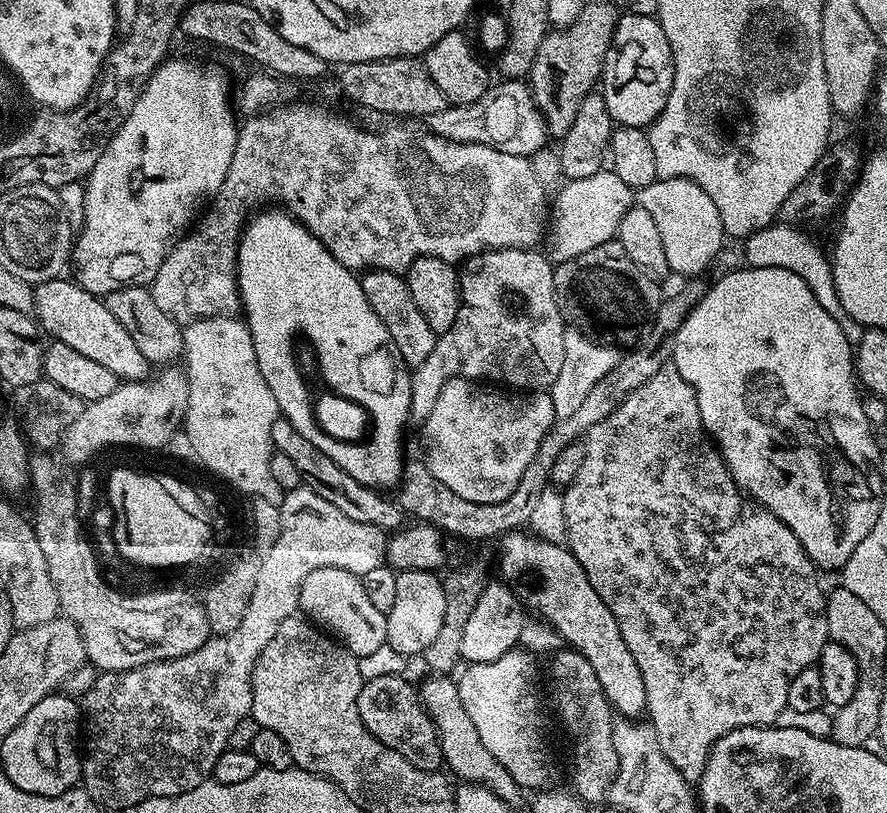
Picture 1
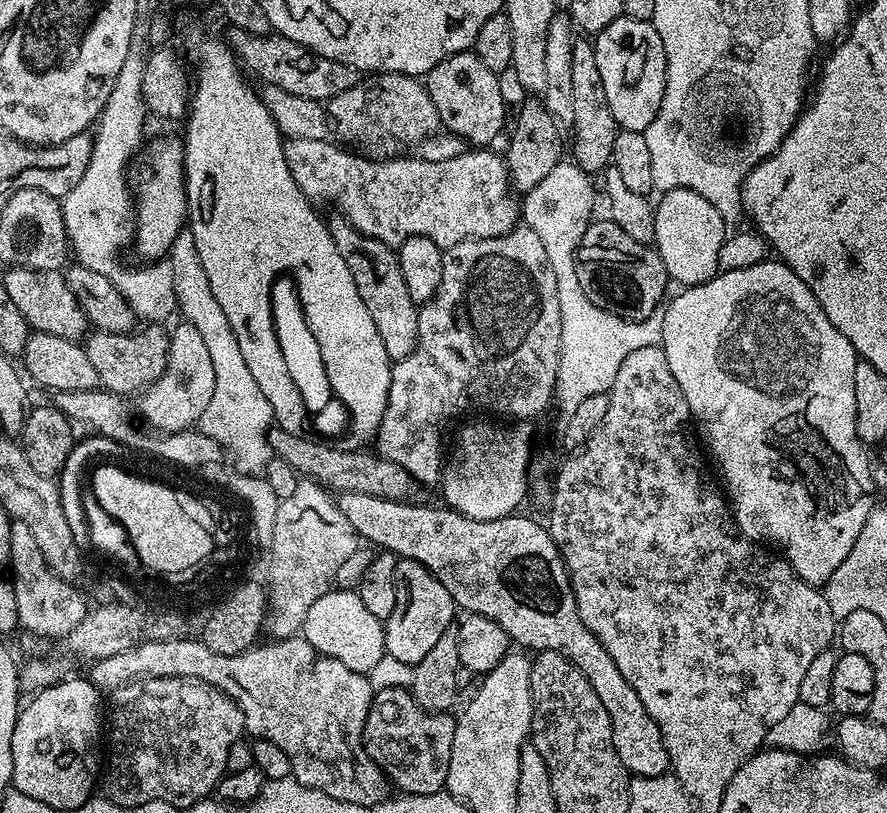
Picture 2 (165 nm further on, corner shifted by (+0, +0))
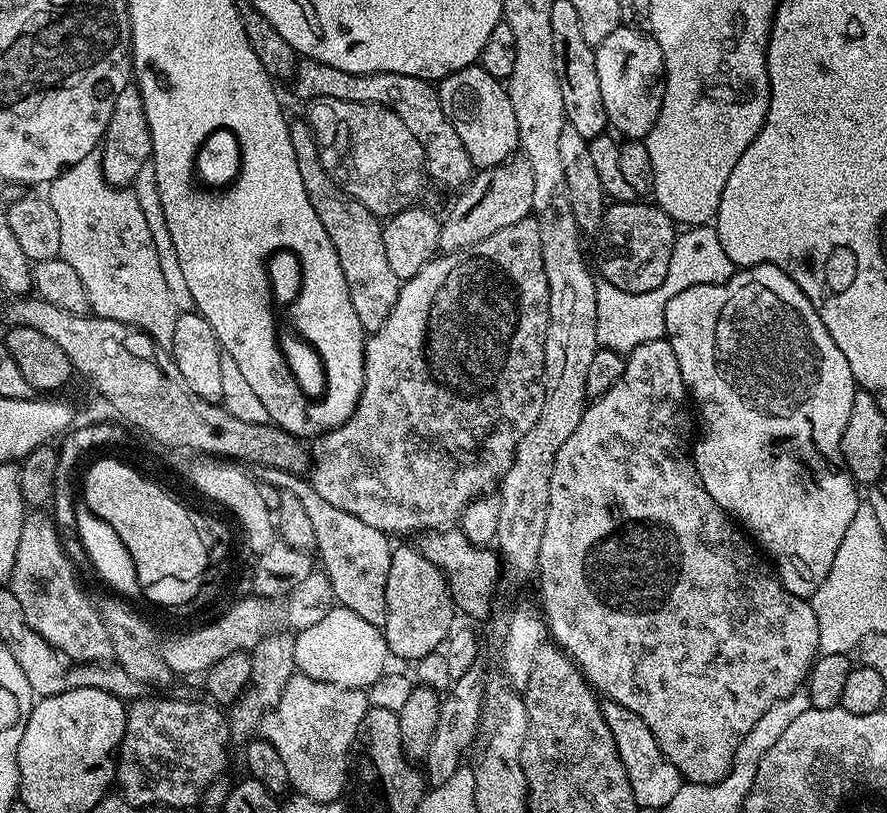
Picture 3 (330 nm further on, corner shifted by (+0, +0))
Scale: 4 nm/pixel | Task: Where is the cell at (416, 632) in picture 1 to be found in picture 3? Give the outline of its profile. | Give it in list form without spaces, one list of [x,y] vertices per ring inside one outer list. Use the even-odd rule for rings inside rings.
[[[393,547],[390,558],[390,578],[386,578],[386,626],[384,640],[389,653],[404,660],[420,660],[439,649],[453,631],[452,589],[438,566],[420,553],[419,547]]]

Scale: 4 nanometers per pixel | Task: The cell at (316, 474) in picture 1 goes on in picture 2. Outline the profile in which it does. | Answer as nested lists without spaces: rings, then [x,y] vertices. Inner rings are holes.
[[[353,492],[339,493],[335,502],[361,541],[393,552],[401,560],[416,560],[426,566],[426,570],[446,586],[457,609],[498,622],[498,626],[506,630],[509,641],[521,649],[533,653],[557,652],[578,666],[578,670],[586,674],[586,682],[594,686],[594,694],[598,694],[602,706],[606,706],[606,714],[610,714],[614,750],[629,774],[663,776],[669,771],[666,746],[654,718],[646,714],[642,698],[638,698],[634,686],[622,678],[618,666],[614,666],[614,658],[606,654],[606,646],[602,646],[581,622],[568,568],[556,549],[554,538],[541,521],[539,524],[521,514],[475,520],[447,506],[431,508],[428,504]],[[519,560],[520,596],[516,596],[515,590],[504,584],[504,575]]]

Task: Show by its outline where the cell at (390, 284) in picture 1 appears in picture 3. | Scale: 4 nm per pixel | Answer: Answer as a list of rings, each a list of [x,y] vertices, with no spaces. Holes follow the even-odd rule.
[[[293,119],[288,129],[290,142],[296,140],[294,162],[298,162],[302,186],[306,186],[306,194],[310,198],[310,206],[314,206],[314,214],[318,214],[318,222],[326,226],[326,234],[330,234],[330,242],[334,242],[334,254],[338,254],[338,266],[342,266],[342,274],[346,274],[346,286],[350,290],[350,302],[354,302],[354,314],[358,314],[365,333],[377,332],[386,318],[390,318],[390,310],[394,310],[394,302],[398,302],[402,283],[388,265],[386,249],[382,246],[381,221],[370,210],[366,210],[362,202],[348,195],[334,182],[334,178],[330,178],[320,161],[316,139],[312,136],[312,127],[307,119]]]

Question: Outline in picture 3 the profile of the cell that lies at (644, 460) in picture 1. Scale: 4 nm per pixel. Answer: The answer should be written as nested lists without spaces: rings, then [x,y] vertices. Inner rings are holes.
[[[661,338],[646,342],[642,346],[635,348],[633,352],[627,353],[624,362],[624,373],[618,378],[618,382],[614,382],[614,386],[610,386],[610,390],[606,390],[606,394],[595,397],[585,407],[582,414],[582,422],[578,422],[578,430],[574,430],[574,434],[570,434],[570,438],[566,438],[566,443],[562,446],[562,450],[558,450],[558,454],[554,458],[554,470],[550,474],[550,510],[546,514],[546,534],[542,534],[542,550],[538,554],[538,562],[536,563],[538,577],[540,576],[541,605],[539,604],[539,607],[542,609],[542,616],[546,621],[546,628],[550,633],[551,639],[572,657],[584,679],[592,685],[593,689],[601,697],[626,706],[626,710],[634,710],[634,714],[638,714],[638,718],[642,718],[642,722],[646,722],[646,726],[650,726],[650,734],[654,734],[662,754],[680,771],[681,777],[687,783],[716,784],[723,776],[728,775],[729,770],[732,769],[738,746],[742,746],[746,734],[750,734],[750,730],[754,730],[754,722],[758,722],[758,718],[762,718],[762,714],[766,714],[766,710],[770,710],[770,706],[774,706],[774,702],[801,691],[802,685],[807,681],[808,672],[821,651],[822,645],[818,638],[818,618],[814,614],[811,603],[805,597],[795,596],[790,594],[790,590],[786,590],[786,586],[774,571],[773,565],[761,555],[757,545],[745,535],[740,525],[727,512],[720,509],[718,502],[714,502],[714,498],[710,498],[710,494],[706,494],[706,490],[696,473],[696,464],[692,461],[690,440],[688,444],[687,438],[684,437],[691,434],[692,416],[694,420],[693,409],[691,412],[688,409],[688,404],[690,405],[690,397],[687,386],[682,382],[682,374],[678,370],[678,358],[674,358],[674,350],[667,338]]]

